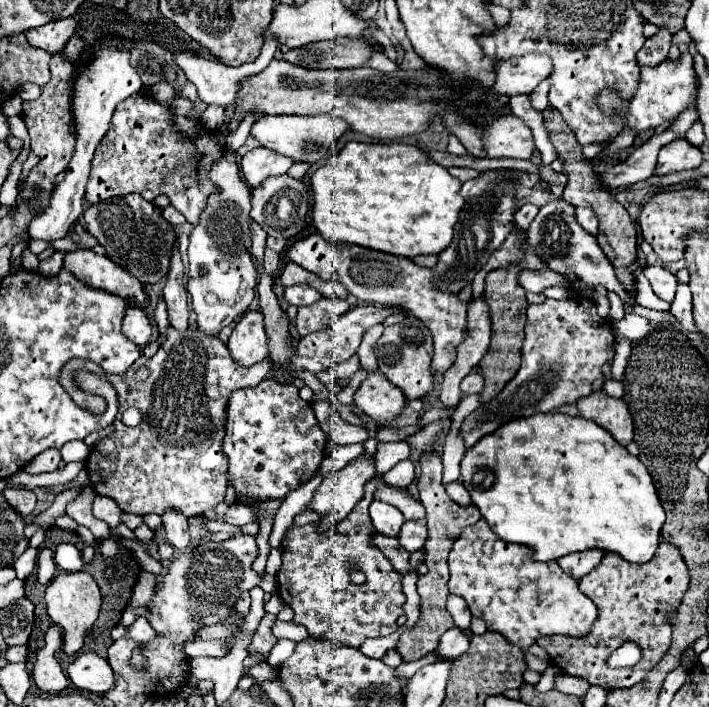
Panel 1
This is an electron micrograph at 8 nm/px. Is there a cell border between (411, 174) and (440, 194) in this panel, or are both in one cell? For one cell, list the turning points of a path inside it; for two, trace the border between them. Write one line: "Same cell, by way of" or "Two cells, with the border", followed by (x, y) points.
Same cell, by way of (426, 179)

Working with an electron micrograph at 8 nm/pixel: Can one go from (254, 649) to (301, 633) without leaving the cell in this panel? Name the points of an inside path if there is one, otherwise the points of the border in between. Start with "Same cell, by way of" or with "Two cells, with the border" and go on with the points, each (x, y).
Two cells, with the border (277, 620), (277, 622), (275, 622), (274, 625), (272, 625), (272, 633), (279, 640)

